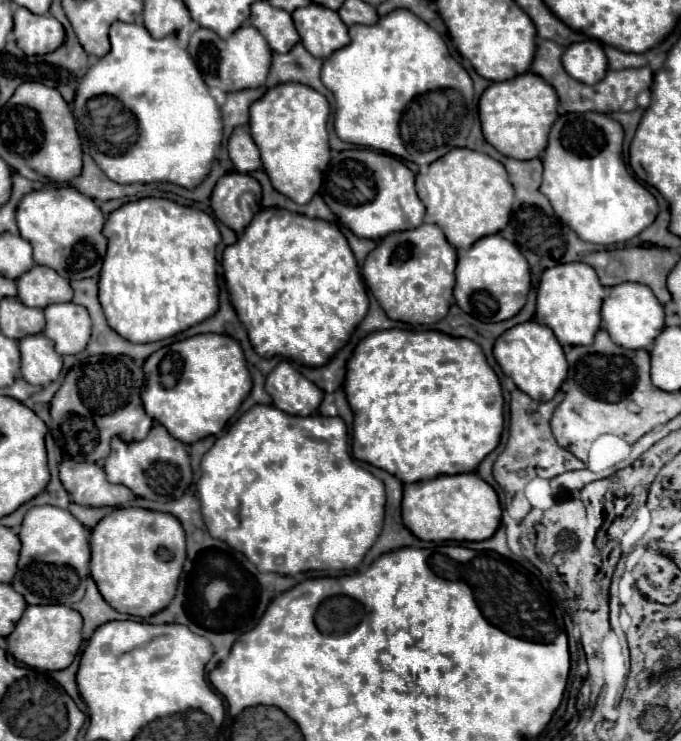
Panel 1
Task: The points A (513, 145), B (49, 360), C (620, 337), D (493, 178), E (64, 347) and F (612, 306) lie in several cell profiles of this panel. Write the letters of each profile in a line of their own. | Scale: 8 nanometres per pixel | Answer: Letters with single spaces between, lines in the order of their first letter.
A
B
C F
D
E

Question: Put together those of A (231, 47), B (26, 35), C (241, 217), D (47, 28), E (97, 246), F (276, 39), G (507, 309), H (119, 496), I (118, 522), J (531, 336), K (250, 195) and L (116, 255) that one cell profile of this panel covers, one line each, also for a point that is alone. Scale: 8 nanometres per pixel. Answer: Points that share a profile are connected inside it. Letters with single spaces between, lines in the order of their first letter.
A
B D
C K
E
F
G
H
I
J
L

